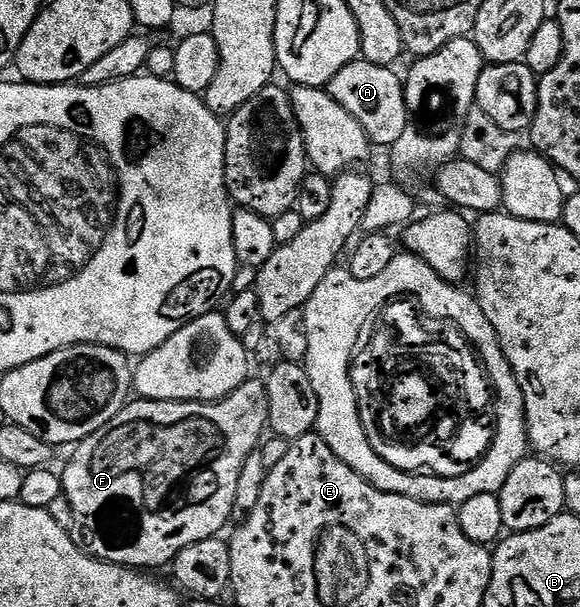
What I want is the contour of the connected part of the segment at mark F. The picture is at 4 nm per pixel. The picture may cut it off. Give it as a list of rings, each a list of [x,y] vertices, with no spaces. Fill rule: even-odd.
[[[250,377],[246,379],[245,383],[239,389],[235,389],[227,396],[226,399],[218,399],[216,403],[194,403],[192,401],[182,401],[179,399],[143,399],[140,397],[134,398],[132,401],[125,404],[124,409],[109,422],[106,431],[96,431],[91,433],[82,443],[76,444],[72,448],[73,456],[69,459],[69,464],[66,465],[65,471],[61,475],[61,486],[63,494],[67,497],[67,501],[71,501],[71,509],[75,513],[75,521],[77,526],[75,528],[75,538],[82,551],[87,555],[92,555],[95,559],[100,559],[102,563],[115,563],[119,567],[126,569],[149,569],[145,567],[161,567],[172,564],[173,559],[180,551],[187,549],[187,545],[195,545],[195,541],[207,541],[208,539],[220,536],[221,530],[225,527],[225,522],[228,519],[234,518],[233,506],[235,505],[235,489],[239,486],[239,473],[243,473],[243,461],[247,461],[247,457],[251,457],[253,451],[258,450],[263,442],[263,436],[266,434],[269,426],[269,402],[267,401],[267,389],[264,382],[259,378]]]

